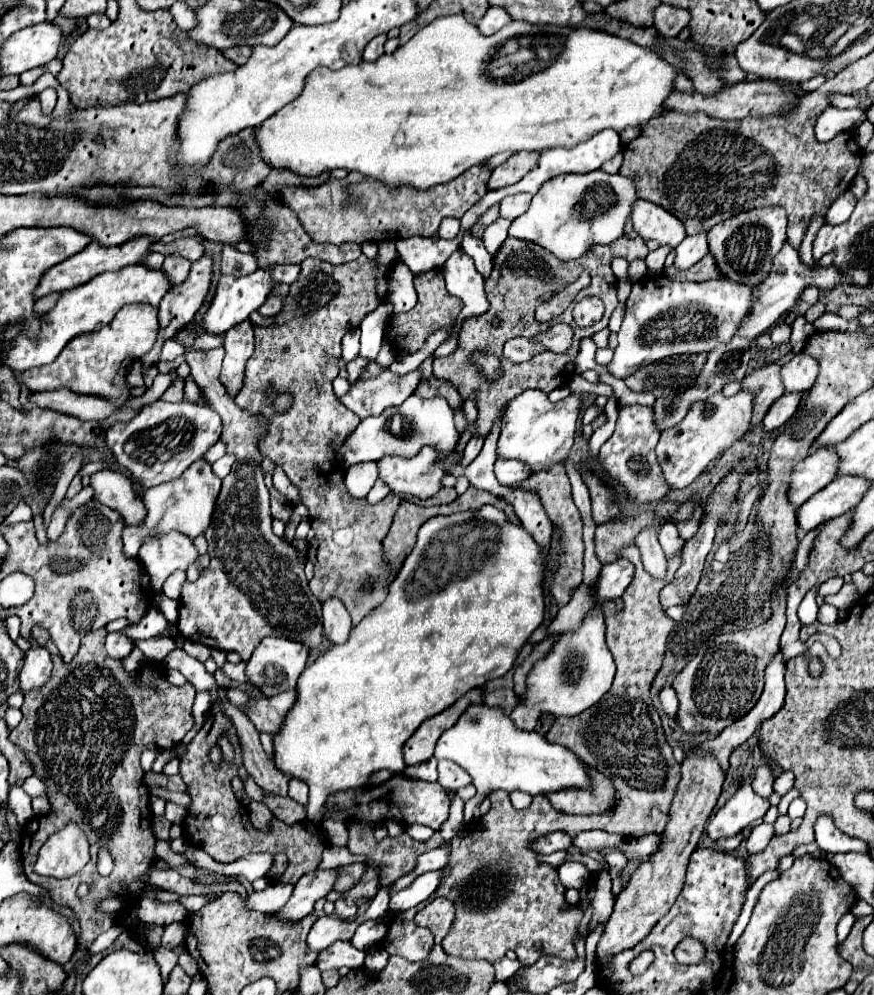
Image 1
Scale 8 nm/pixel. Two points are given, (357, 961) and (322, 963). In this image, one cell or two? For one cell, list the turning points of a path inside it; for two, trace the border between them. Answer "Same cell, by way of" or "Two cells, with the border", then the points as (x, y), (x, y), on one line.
Same cell, by way of (340, 959)

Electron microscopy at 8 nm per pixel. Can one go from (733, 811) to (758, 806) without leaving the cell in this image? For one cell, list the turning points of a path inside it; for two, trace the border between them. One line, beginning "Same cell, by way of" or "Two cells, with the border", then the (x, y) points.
Same cell, by way of (744, 805)

